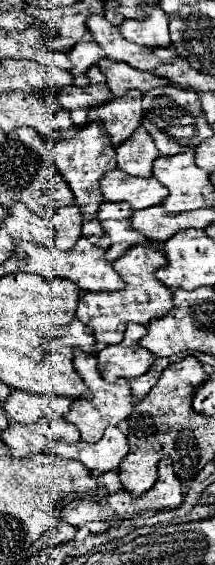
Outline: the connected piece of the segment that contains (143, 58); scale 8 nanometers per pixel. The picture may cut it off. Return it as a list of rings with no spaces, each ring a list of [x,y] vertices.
[[[89,16],[87,28],[95,36],[95,42],[107,52],[109,60],[125,62],[143,72],[153,72],[159,64],[175,60],[173,48],[145,48],[123,38],[117,26],[111,26],[105,16]]]

